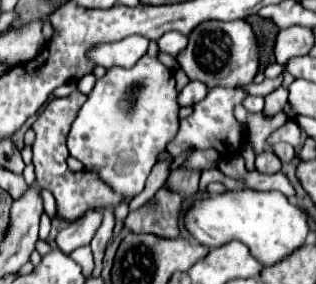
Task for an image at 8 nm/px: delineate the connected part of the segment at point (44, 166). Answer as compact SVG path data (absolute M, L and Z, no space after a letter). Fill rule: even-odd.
M78 90L66 98L52 98L44 108L44 112L38 116L38 120L32 124L32 130L36 132L32 150L34 150L34 168L36 168L38 184L44 190L50 190L54 194L58 204L58 214L68 222L82 218L82 214L86 214L92 208L108 208L122 200L122 196L112 192L110 186L102 184L102 180L98 180L94 172L70 172L66 166L66 158L68 158L66 136L70 132L72 120L76 118L84 102L86 102L86 96Z

